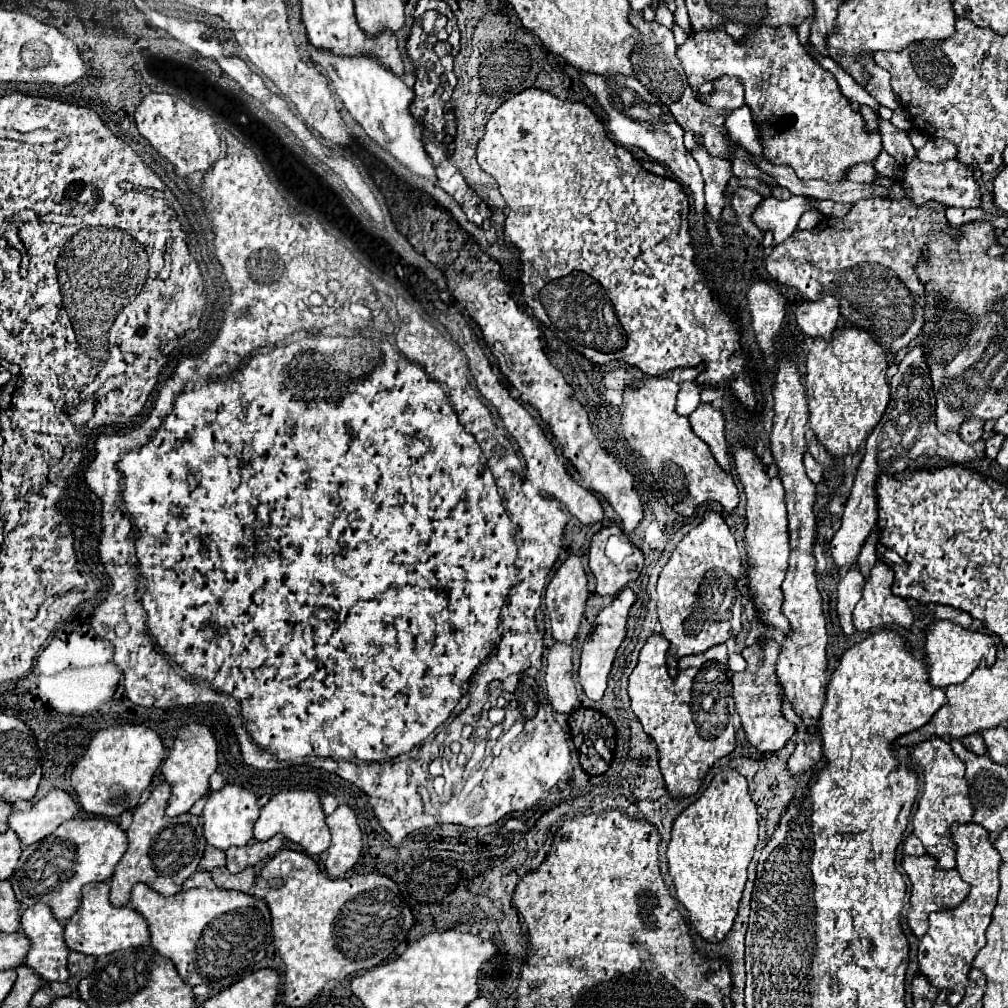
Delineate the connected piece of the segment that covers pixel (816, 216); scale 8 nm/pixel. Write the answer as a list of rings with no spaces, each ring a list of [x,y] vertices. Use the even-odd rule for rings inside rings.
[[[810,209],[810,211],[806,211],[806,213],[800,217],[798,229],[814,229],[814,227],[818,225],[818,221],[820,221],[820,211]]]

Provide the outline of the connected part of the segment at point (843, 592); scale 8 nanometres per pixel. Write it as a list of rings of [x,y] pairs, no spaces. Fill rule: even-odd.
[[[852,567],[852,569],[848,569],[848,573],[842,577],[842,581],[838,585],[838,617],[840,617],[840,627],[848,637],[854,635],[852,611],[854,611],[854,605],[862,597],[864,583],[866,581],[864,581],[862,573],[858,571],[858,567]]]

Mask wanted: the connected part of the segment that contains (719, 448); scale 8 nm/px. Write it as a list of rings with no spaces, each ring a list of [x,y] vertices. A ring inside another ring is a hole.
[[[700,405],[690,417],[690,425],[692,431],[704,441],[708,443],[716,463],[730,473],[732,469],[732,459],[730,459],[730,445],[726,441],[726,433],[724,433],[724,419],[722,413],[718,409],[714,409],[712,405]]]

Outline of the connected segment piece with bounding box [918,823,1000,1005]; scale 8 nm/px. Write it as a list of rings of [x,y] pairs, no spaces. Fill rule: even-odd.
[[[976,823],[954,825],[952,841],[956,845],[956,871],[970,885],[968,897],[956,907],[940,913],[930,913],[928,931],[918,943],[918,973],[928,979],[932,987],[948,993],[948,1003],[958,1005],[964,997],[964,989],[968,987],[968,973],[972,969],[972,961],[976,953],[986,945],[986,929],[992,919],[992,911],[996,907],[998,897],[998,869],[1000,855],[994,845],[988,841],[988,831]]]

